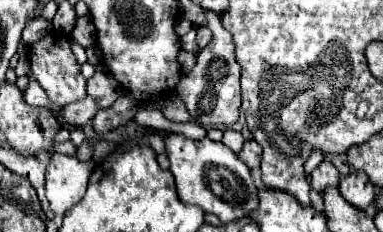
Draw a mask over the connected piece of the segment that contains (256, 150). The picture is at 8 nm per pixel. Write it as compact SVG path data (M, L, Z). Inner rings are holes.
M246 140L242 150L238 152L238 158L248 166L248 168L256 168L260 166L260 158L262 158L262 148L258 146L256 140Z

